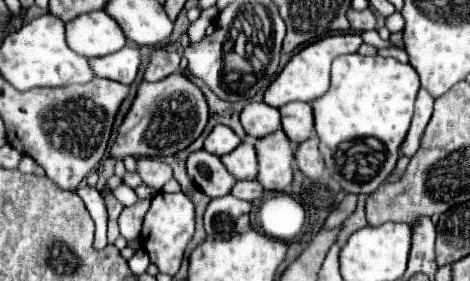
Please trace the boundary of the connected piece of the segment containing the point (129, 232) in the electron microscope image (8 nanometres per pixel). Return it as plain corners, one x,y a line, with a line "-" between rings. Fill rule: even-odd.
139,199
137,204
133,204
131,208
123,208
121,216
119,216
119,228
121,228
121,236
127,240
137,240
139,232
141,232
141,224
143,218
151,206
151,199

